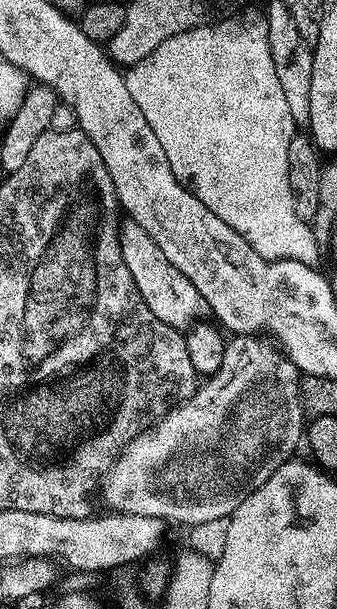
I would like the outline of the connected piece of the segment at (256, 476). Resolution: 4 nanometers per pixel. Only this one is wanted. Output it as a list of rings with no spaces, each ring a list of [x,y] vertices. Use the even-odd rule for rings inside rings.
[[[255,334],[229,341],[216,374],[191,398],[173,406],[155,425],[137,434],[120,451],[120,457],[102,479],[104,502],[108,505],[105,507],[112,512],[163,518],[165,523],[181,522],[184,526],[204,526],[219,518],[227,519],[253,488],[261,486],[302,446],[306,415],[299,399],[301,377],[275,341]]]

